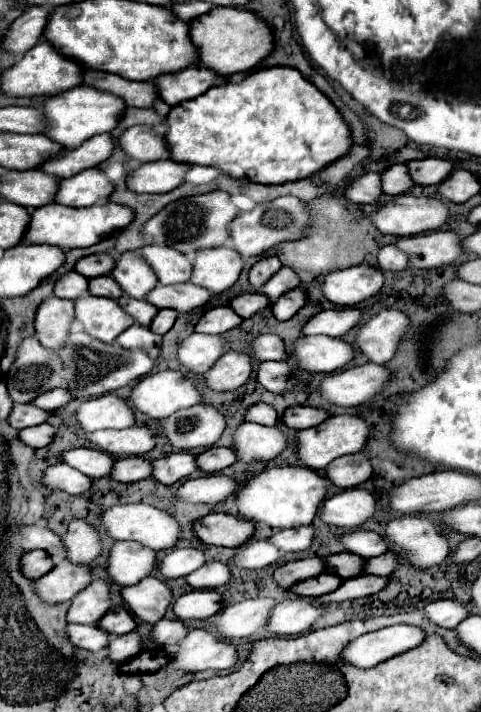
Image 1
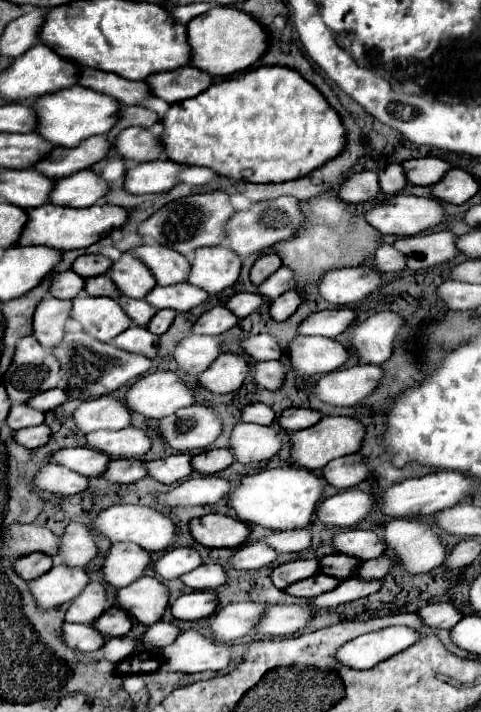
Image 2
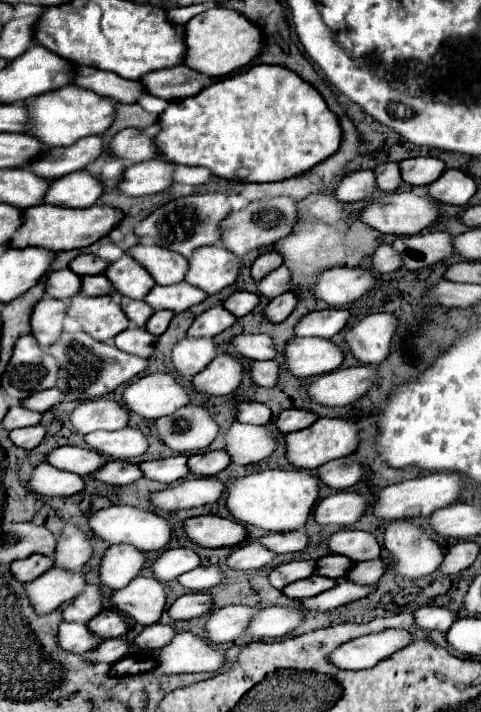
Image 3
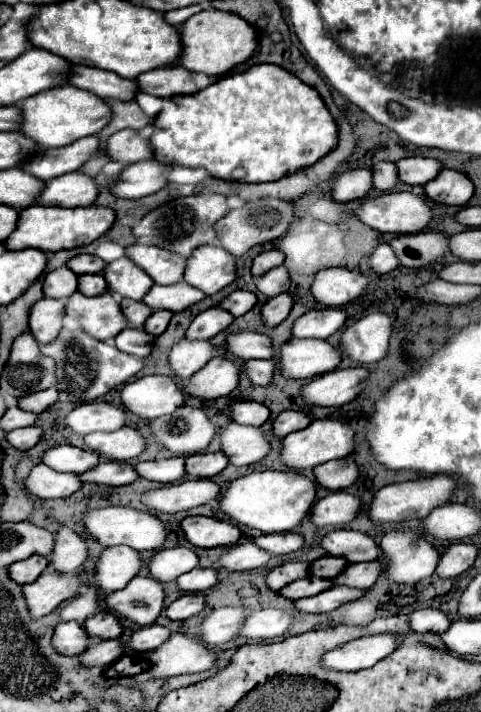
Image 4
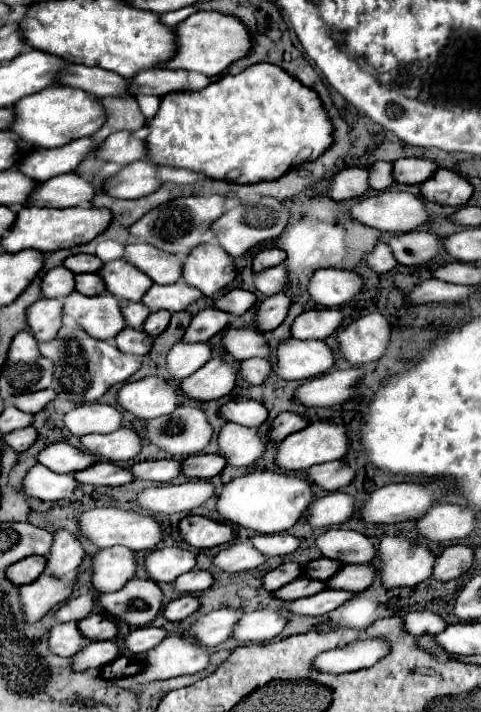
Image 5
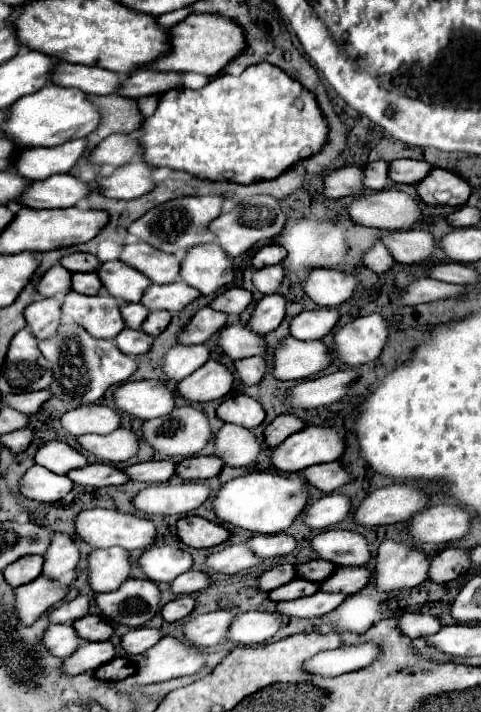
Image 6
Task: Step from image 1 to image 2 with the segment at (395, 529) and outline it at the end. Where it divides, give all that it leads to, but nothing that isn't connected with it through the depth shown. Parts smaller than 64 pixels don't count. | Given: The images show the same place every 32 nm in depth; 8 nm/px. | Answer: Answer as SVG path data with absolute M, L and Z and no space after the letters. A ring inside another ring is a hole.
M398 518L398 520L388 522L384 542L386 542L386 548L392 554L392 558L402 568L402 572L406 572L410 576L432 572L446 560L446 552L448 552L446 544L438 538L436 530L430 524L418 522L414 518Z

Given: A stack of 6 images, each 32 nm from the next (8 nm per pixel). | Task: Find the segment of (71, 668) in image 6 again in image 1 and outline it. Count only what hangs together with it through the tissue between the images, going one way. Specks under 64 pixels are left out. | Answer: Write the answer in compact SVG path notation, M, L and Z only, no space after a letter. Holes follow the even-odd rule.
M134 632L124 634L124 636L112 636L108 648L104 650L104 656L112 662L122 664L124 660L136 656L142 650L142 646L144 646L144 640Z

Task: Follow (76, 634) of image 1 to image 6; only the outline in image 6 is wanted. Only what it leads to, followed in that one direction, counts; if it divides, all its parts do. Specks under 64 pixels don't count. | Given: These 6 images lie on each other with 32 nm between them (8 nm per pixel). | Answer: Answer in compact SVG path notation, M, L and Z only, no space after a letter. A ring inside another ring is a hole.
M50 624L50 626L44 630L42 644L44 644L44 648L48 648L48 652L52 652L52 656L66 658L66 656L70 656L80 644L84 644L84 640L80 640L80 638L76 636L76 630L74 630L72 624Z

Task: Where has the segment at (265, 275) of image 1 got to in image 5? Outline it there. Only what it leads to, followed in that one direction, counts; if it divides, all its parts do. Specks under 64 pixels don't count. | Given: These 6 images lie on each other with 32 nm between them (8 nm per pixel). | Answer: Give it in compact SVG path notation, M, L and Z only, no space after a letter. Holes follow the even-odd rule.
M264 248L254 256L252 262L254 262L254 272L262 272L264 268L282 264L284 262L284 250L280 250L280 248Z

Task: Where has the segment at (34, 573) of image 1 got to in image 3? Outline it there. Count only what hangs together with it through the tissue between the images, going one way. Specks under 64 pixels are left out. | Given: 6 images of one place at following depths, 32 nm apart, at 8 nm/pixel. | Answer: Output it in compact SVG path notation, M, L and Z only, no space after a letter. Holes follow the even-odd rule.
M34 554L30 558L12 562L10 568L12 568L12 576L16 576L16 580L26 584L26 582L32 582L38 576L42 576L44 570L48 570L50 566L52 566L52 558L42 556L42 554Z

